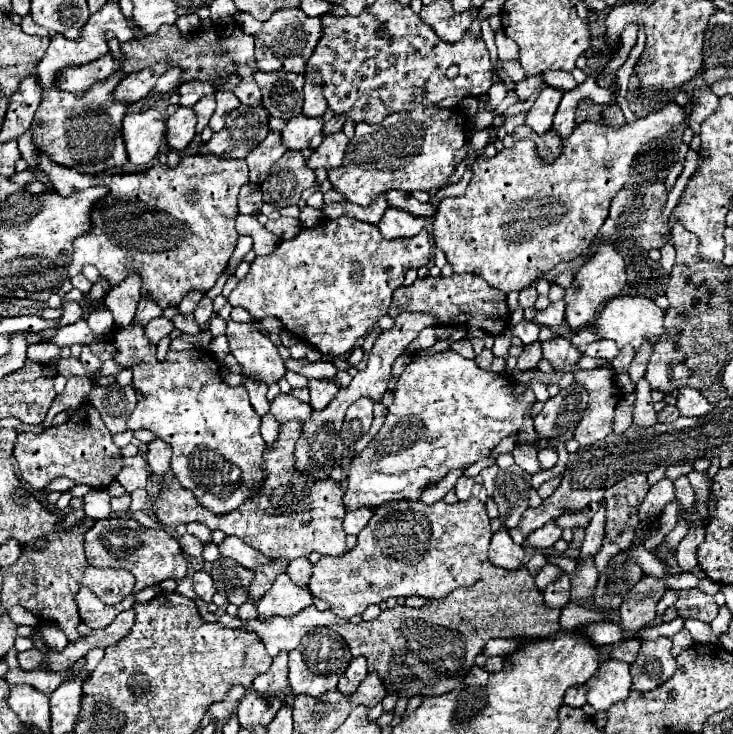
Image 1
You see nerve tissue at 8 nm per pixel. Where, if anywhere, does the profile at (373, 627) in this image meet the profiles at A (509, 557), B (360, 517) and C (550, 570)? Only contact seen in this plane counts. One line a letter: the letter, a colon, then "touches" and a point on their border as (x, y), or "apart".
A: touches (503, 567)
B: apart
C: touches (535, 585)

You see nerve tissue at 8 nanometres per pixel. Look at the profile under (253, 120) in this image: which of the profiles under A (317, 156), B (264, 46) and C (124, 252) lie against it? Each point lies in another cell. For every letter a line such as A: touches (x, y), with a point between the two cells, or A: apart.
A: apart
B: apart
C: touches (220, 157)

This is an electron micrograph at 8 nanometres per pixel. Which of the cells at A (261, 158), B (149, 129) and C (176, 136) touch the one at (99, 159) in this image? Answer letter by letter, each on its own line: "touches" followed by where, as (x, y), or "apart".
A: apart
B: touches (122, 137)
C: apart

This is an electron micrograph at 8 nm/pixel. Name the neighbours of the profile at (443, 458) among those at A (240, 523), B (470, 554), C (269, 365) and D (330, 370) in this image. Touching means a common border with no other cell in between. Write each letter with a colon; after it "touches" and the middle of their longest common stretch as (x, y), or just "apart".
A: touches (343, 498)
B: touches (396, 499)
C: apart
D: apart

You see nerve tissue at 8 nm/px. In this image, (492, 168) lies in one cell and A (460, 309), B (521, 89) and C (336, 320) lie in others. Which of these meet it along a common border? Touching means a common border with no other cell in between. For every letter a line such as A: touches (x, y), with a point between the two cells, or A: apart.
A: touches (484, 281)
B: apart
C: touches (430, 237)

